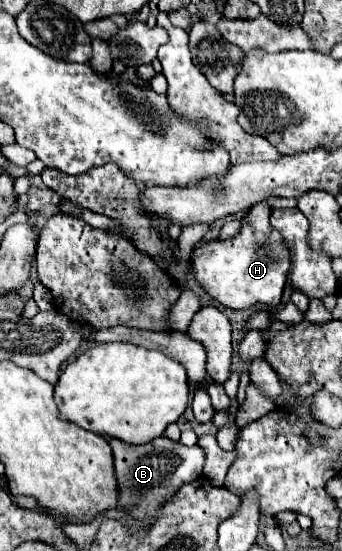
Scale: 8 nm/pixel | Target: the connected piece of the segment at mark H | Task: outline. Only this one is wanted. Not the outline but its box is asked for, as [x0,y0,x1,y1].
[192,199,290,309]

